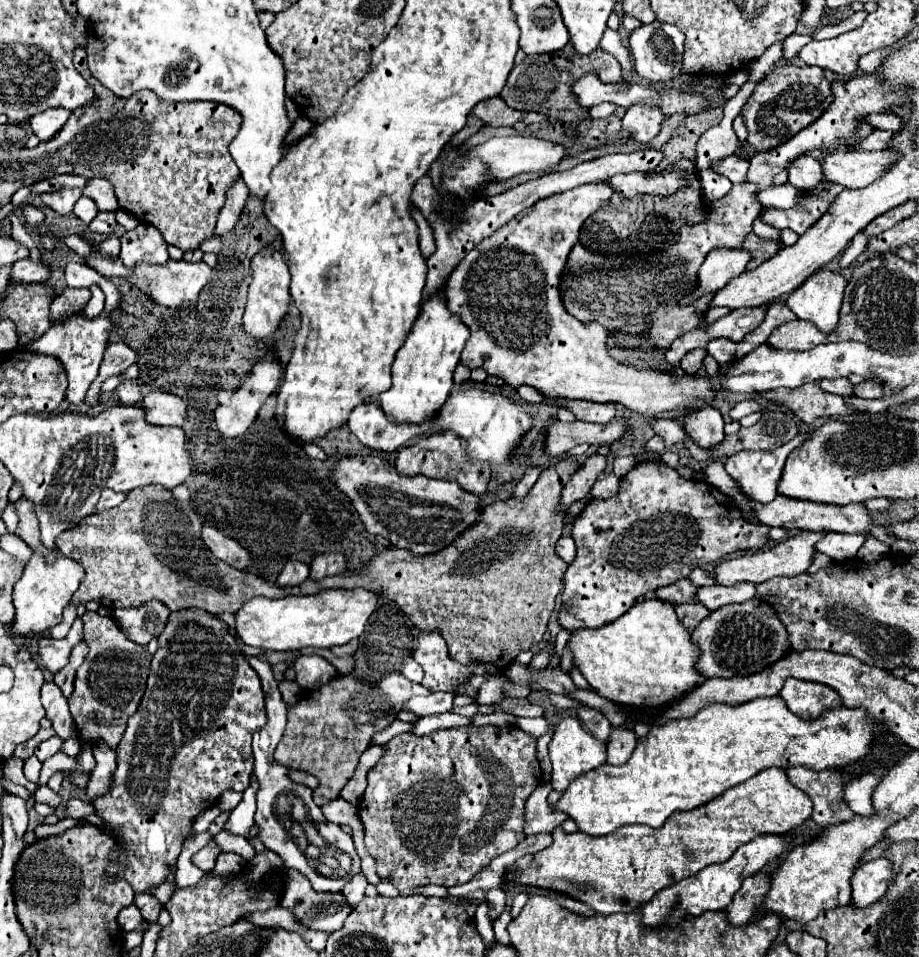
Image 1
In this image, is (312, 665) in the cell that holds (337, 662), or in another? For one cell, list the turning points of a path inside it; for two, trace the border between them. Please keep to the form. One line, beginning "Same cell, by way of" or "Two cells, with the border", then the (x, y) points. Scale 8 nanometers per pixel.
Two cells, with the border (301, 656), (310, 656), (310, 654), (322, 656), (333, 665), (338, 675)

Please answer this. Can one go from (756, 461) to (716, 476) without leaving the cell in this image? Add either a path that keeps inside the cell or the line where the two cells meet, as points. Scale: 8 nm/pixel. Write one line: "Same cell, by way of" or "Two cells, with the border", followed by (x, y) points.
Two cells, with the border (725, 464), (726, 472), (730, 475), (733, 483), (750, 500)

